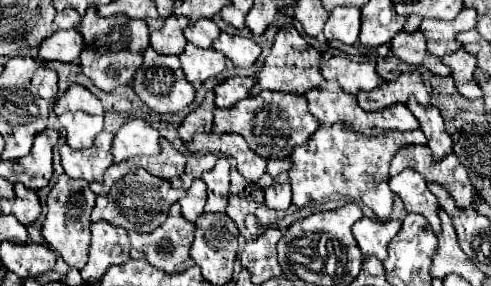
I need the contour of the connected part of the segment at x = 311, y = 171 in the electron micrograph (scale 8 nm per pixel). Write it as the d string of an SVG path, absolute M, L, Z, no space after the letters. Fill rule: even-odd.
M340 124L332 128L318 128L304 146L292 150L294 166L288 172L292 184L292 204L306 206L308 202L322 200L324 196L340 194L358 204L368 206L380 220L388 220L394 206L394 192L388 188L388 170L392 156L400 148L426 144L424 132L390 132L384 136L368 138L356 132L346 132Z

